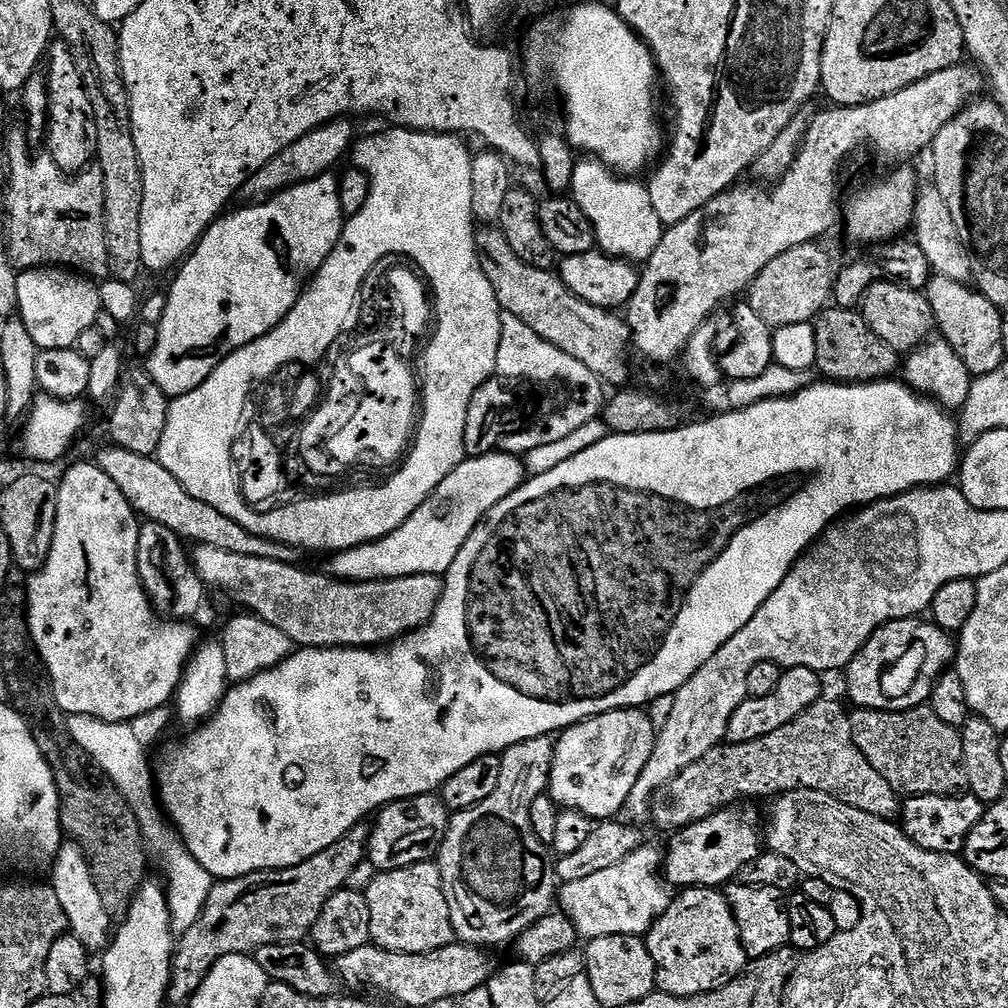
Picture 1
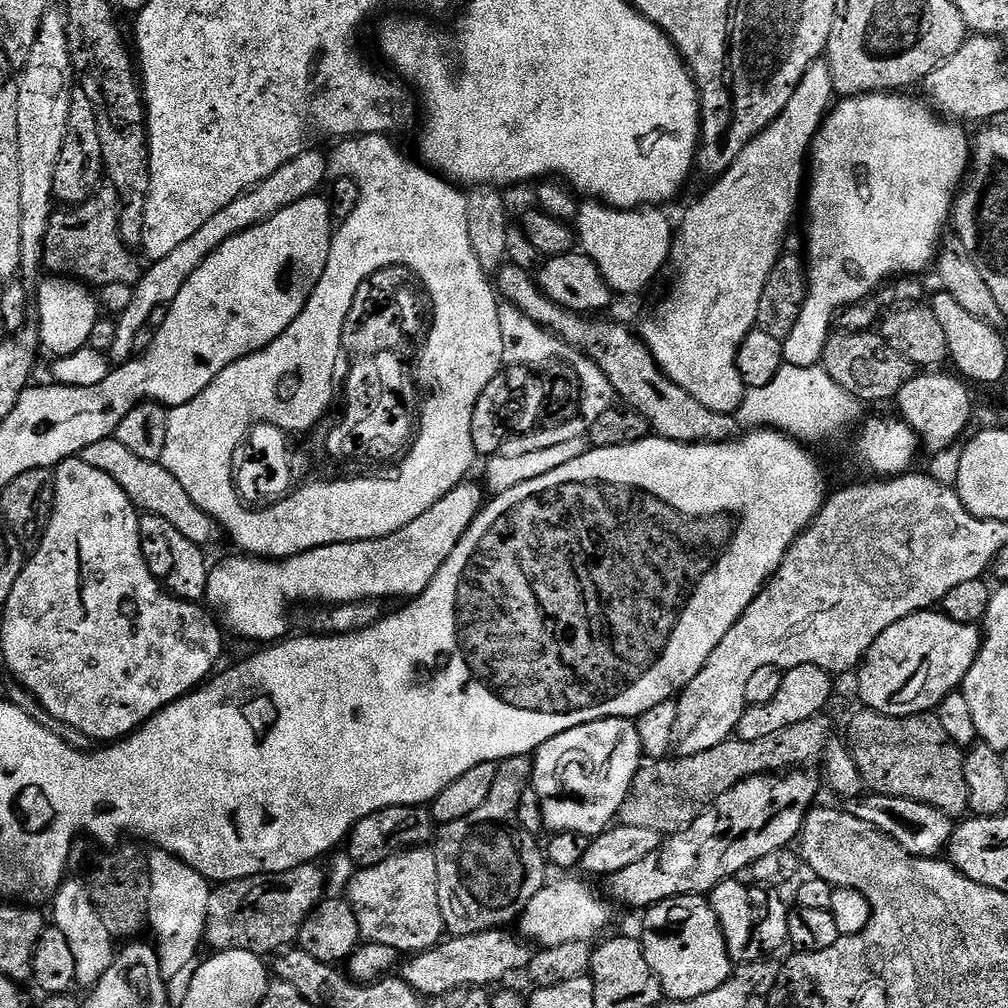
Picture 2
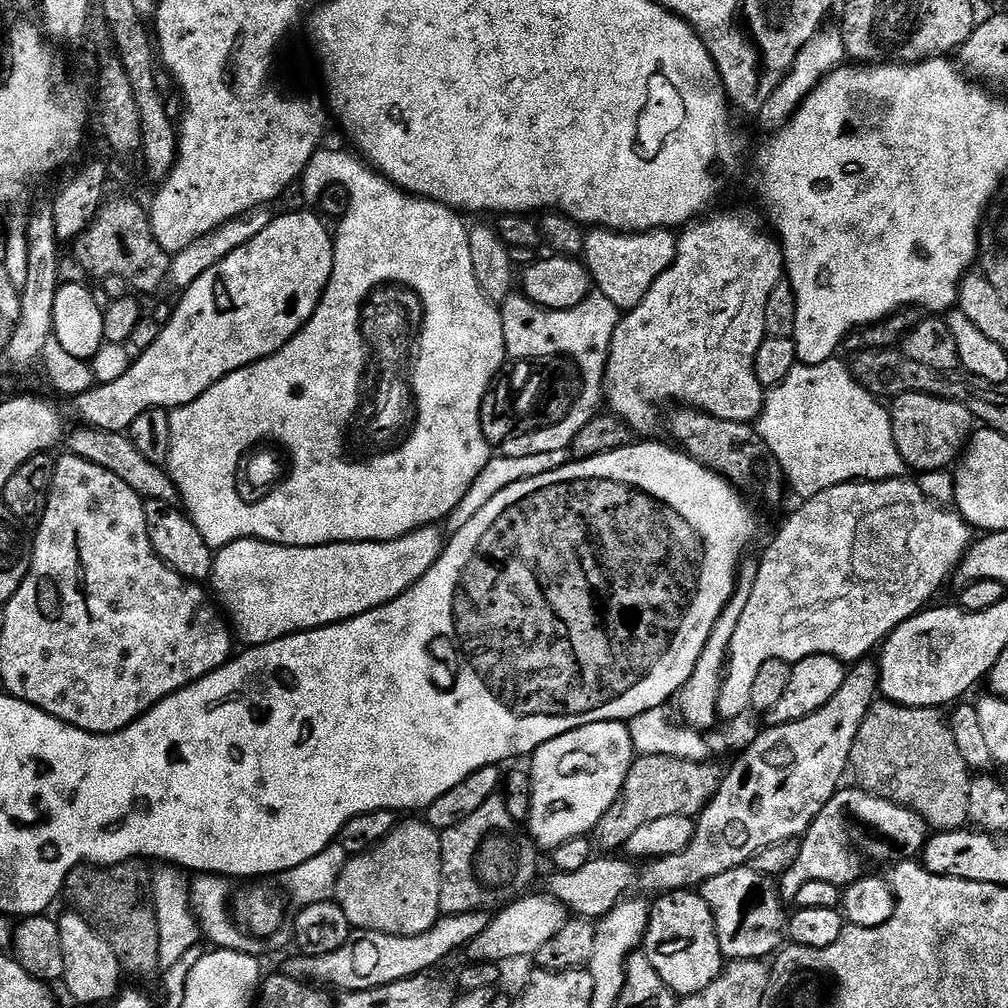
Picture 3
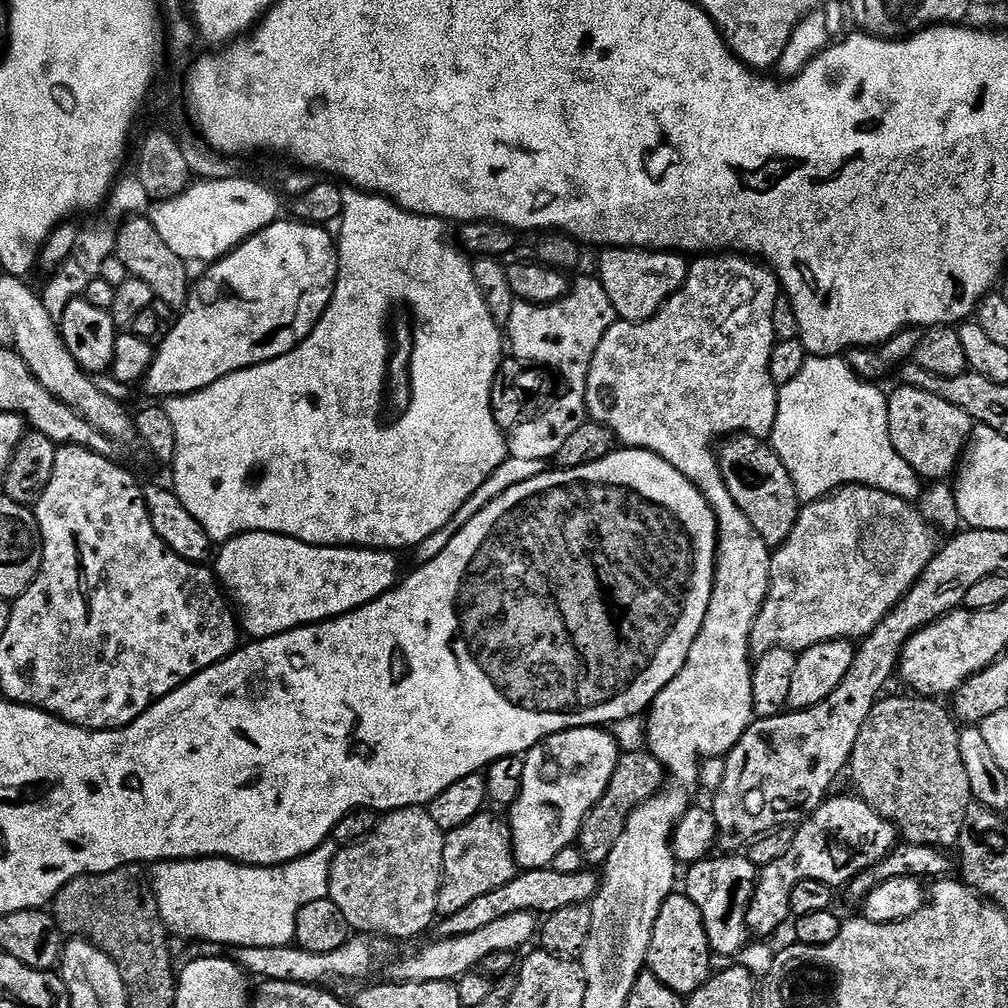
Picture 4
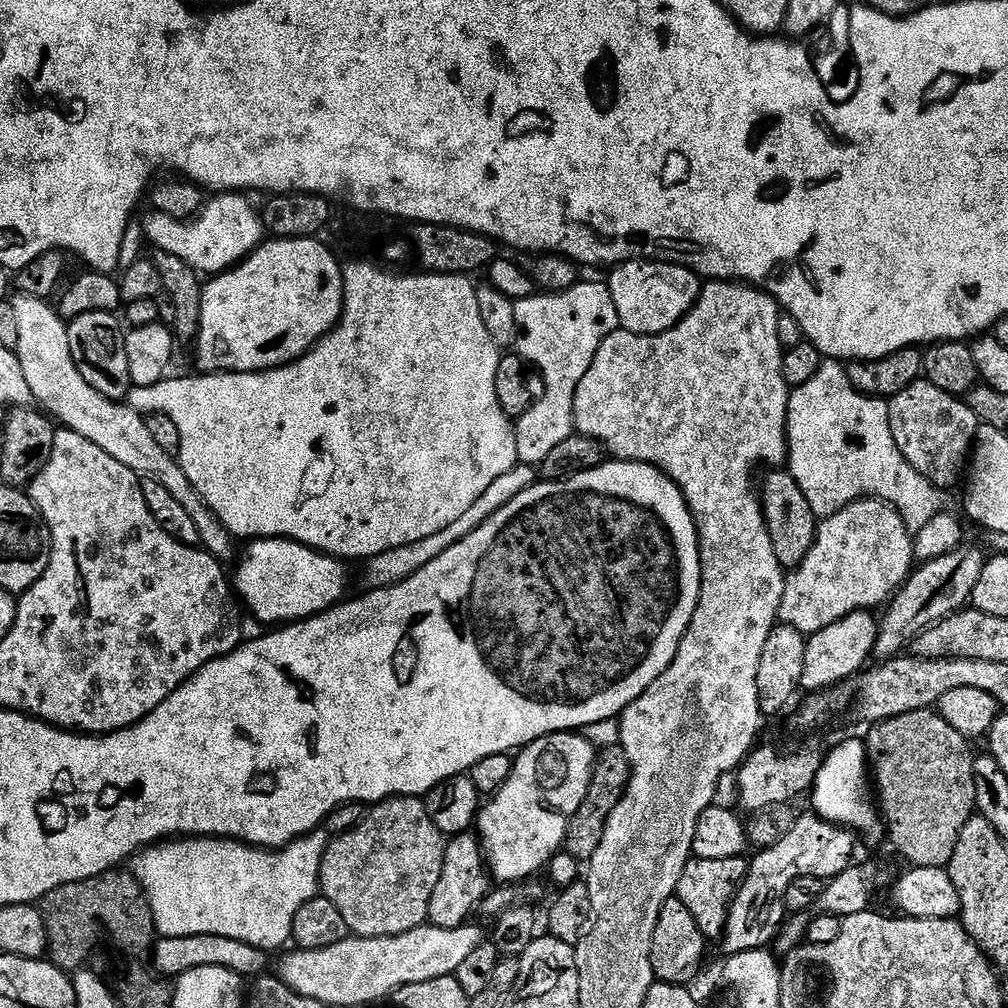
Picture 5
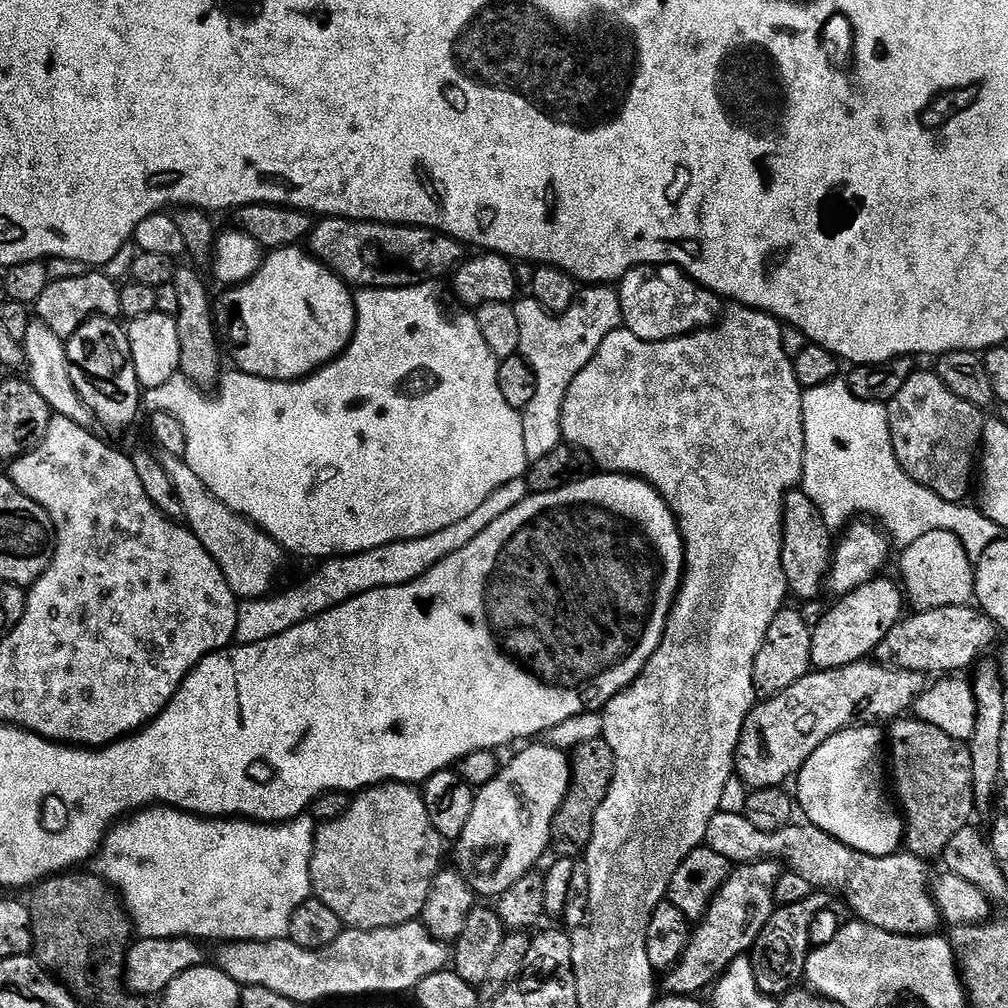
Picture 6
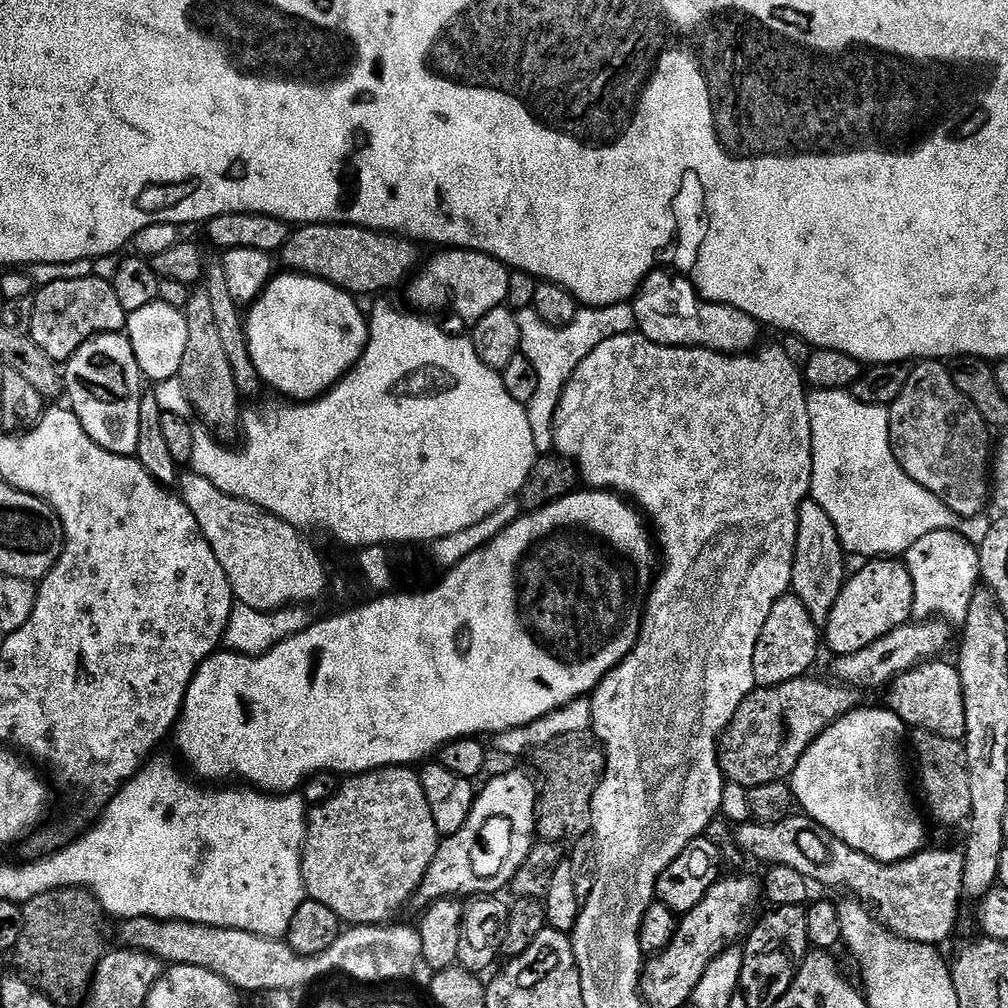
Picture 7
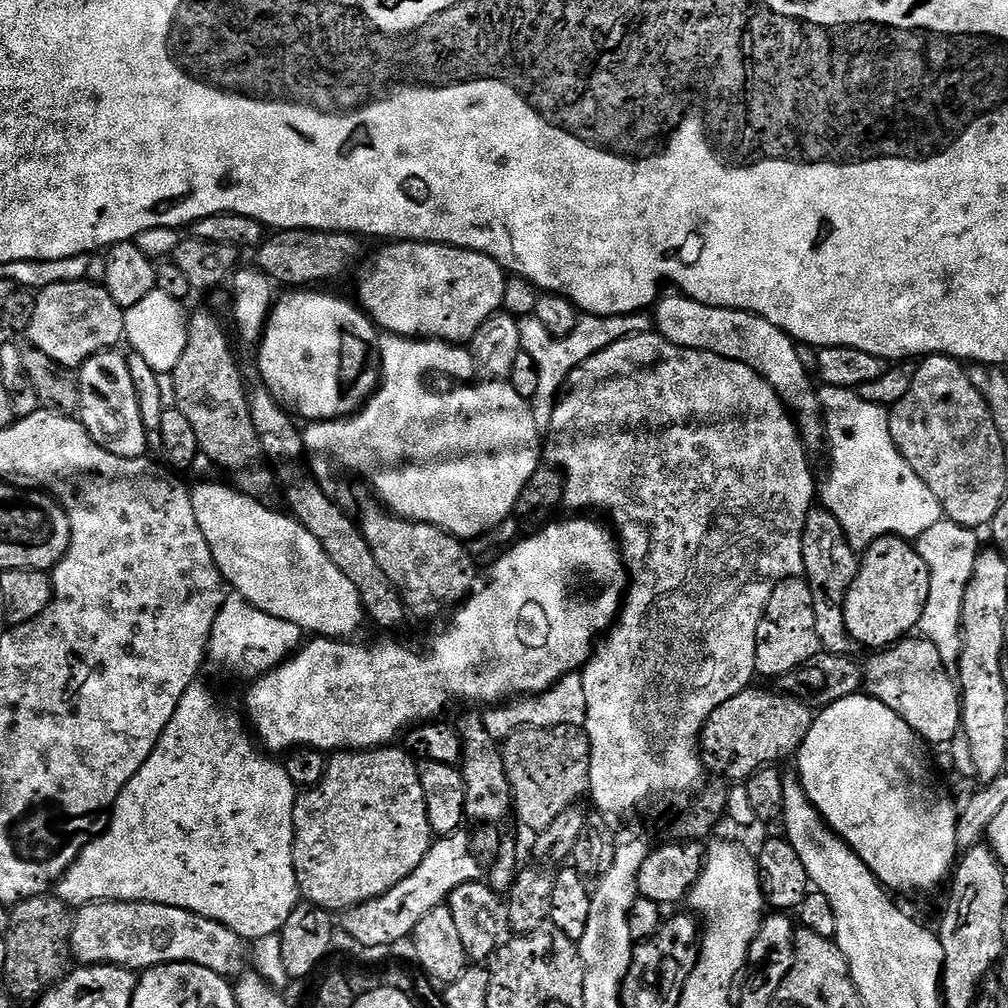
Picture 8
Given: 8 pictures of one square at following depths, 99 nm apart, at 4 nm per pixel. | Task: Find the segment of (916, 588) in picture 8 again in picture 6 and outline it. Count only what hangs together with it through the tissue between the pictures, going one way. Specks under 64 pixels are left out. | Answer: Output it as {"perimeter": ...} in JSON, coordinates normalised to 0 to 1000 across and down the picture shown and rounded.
{"perimeter":[[[877,574],[864,575],[832,592],[828,596],[830,599],[813,616],[809,616],[804,637],[807,664],[834,663],[860,655],[868,648],[875,633],[887,625],[889,618],[898,610],[899,591],[888,574]]]}

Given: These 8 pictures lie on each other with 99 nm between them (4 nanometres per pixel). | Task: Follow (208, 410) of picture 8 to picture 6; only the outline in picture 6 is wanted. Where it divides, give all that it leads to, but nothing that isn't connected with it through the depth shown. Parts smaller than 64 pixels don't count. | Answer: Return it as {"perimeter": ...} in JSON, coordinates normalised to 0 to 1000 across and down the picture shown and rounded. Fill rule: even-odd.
{"perimeter":[[[190,264],[174,267],[173,287],[175,286],[176,306],[174,314],[179,340],[179,369],[189,381],[206,387],[217,378],[220,372],[219,338],[216,336],[216,317],[212,313],[212,294],[210,298],[209,292],[206,291],[206,282],[201,276],[203,275]],[[214,333],[216,338],[214,338]]]}

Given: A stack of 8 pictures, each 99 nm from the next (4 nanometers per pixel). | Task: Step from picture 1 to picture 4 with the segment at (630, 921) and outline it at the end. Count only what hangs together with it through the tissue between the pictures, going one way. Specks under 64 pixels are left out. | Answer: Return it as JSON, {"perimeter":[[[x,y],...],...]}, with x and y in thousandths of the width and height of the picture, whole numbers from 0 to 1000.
{"perimeter":[[[526,905],[506,907],[506,911],[497,911],[495,915],[483,918],[481,922],[472,923],[467,927],[460,927],[456,931],[434,932],[431,936],[421,939],[415,946],[391,956],[387,962],[388,971],[392,975],[403,973],[451,973],[460,966],[469,963],[488,945],[515,943],[527,932],[531,932],[534,925],[533,910]]]}

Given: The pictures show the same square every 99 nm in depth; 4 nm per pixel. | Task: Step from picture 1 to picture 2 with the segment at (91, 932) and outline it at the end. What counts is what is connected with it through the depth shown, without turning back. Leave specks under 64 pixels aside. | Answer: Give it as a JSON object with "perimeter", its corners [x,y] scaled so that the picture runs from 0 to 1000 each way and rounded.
{"perimeter":[[[64,872],[60,882],[56,884],[50,900],[52,900],[52,909],[56,912],[53,913],[54,920],[62,923],[62,927],[65,927],[65,931],[69,935],[69,942],[73,946],[76,977],[95,977],[101,970],[101,966],[105,966],[105,962],[109,962],[117,940],[116,938],[111,938],[114,937],[113,931],[109,927],[109,923],[105,923],[93,895],[89,891],[86,876],[82,872]]]}

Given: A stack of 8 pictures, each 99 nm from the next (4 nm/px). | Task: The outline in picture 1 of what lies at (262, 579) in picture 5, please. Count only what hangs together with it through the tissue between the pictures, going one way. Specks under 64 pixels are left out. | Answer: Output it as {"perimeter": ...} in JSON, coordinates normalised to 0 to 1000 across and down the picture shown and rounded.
{"perimeter":[[[493,446],[481,452],[461,454],[429,487],[423,494],[423,498],[419,498],[419,502],[415,502],[415,506],[411,506],[411,510],[407,510],[407,514],[403,514],[403,518],[399,518],[399,522],[395,522],[395,526],[391,526],[386,532],[381,532],[377,536],[370,536],[367,540],[357,540],[353,544],[344,544],[342,548],[332,549],[326,555],[329,557],[326,558],[324,566],[332,574],[342,577],[390,575],[417,569],[437,571],[446,565],[450,554],[454,554],[454,546],[458,546],[462,534],[466,534],[466,530],[476,521],[484,507],[490,502],[494,502],[494,498],[498,498],[506,490],[510,490],[521,475],[522,465],[519,459],[513,453],[506,452],[502,448]]]}

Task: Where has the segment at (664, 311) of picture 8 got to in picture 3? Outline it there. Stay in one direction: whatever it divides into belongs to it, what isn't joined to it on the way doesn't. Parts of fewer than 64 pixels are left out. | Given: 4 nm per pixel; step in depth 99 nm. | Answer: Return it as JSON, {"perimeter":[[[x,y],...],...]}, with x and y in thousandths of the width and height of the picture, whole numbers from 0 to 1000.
{"perimeter":[[[587,226],[580,233],[577,260],[583,265],[590,289],[601,292],[609,304],[626,308],[641,296],[645,284],[669,260],[671,255],[670,229],[651,226],[648,230],[608,230],[606,226]]]}

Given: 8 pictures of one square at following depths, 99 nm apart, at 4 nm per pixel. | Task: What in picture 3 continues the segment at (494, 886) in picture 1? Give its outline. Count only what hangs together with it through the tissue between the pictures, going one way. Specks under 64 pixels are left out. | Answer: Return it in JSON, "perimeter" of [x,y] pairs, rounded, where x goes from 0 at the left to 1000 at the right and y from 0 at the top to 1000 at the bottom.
{"perimeter":[[[499,789],[482,792],[462,815],[437,826],[438,839],[438,887],[437,903],[441,909],[479,905],[503,899],[525,884],[532,869],[534,842],[502,804]]]}

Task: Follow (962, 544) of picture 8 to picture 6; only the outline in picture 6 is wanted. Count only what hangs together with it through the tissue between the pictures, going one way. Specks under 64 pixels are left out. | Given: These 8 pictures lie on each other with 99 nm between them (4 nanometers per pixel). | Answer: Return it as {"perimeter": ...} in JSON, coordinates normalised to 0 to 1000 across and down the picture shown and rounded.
{"perimeter":[[[927,526],[923,530],[918,530],[916,534],[911,534],[911,538],[896,545],[892,551],[892,574],[906,604],[965,598],[968,585],[966,558],[958,550],[958,542],[954,542],[954,538],[950,538],[946,530],[938,526]]]}

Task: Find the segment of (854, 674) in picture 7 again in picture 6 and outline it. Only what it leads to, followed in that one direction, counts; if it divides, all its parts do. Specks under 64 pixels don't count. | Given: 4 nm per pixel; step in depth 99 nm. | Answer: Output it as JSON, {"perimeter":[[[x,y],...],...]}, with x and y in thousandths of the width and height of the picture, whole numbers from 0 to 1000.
{"perimeter":[[[951,599],[909,605],[904,609],[892,615],[869,642],[867,651],[872,658],[918,669],[952,669],[955,663],[963,664],[973,652],[983,648],[980,646],[988,639],[988,619],[971,602]]]}

